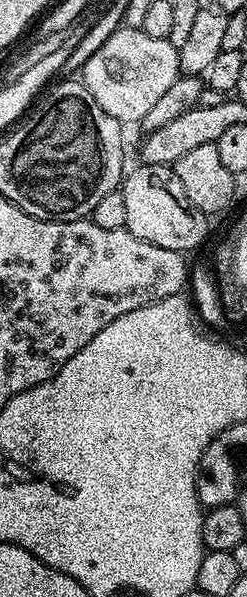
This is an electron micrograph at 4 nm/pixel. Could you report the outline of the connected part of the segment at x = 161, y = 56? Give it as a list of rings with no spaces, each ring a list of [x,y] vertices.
[[[120,26],[87,58],[79,76],[91,98],[95,98],[111,118],[125,126],[136,125],[171,87],[171,82],[182,75],[177,50],[168,39],[151,38],[151,34],[139,28]]]

